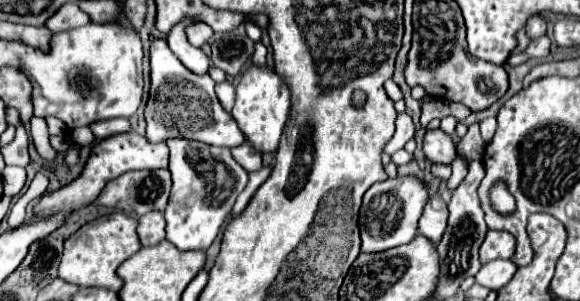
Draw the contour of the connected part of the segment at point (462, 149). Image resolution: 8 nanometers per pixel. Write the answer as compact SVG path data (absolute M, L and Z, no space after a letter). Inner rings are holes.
M470 124L468 132L464 138L460 138L458 142L458 154L464 158L464 162L468 164L470 160L474 158L482 158L482 152L484 152L484 140L480 136L480 130L478 130L478 124Z

